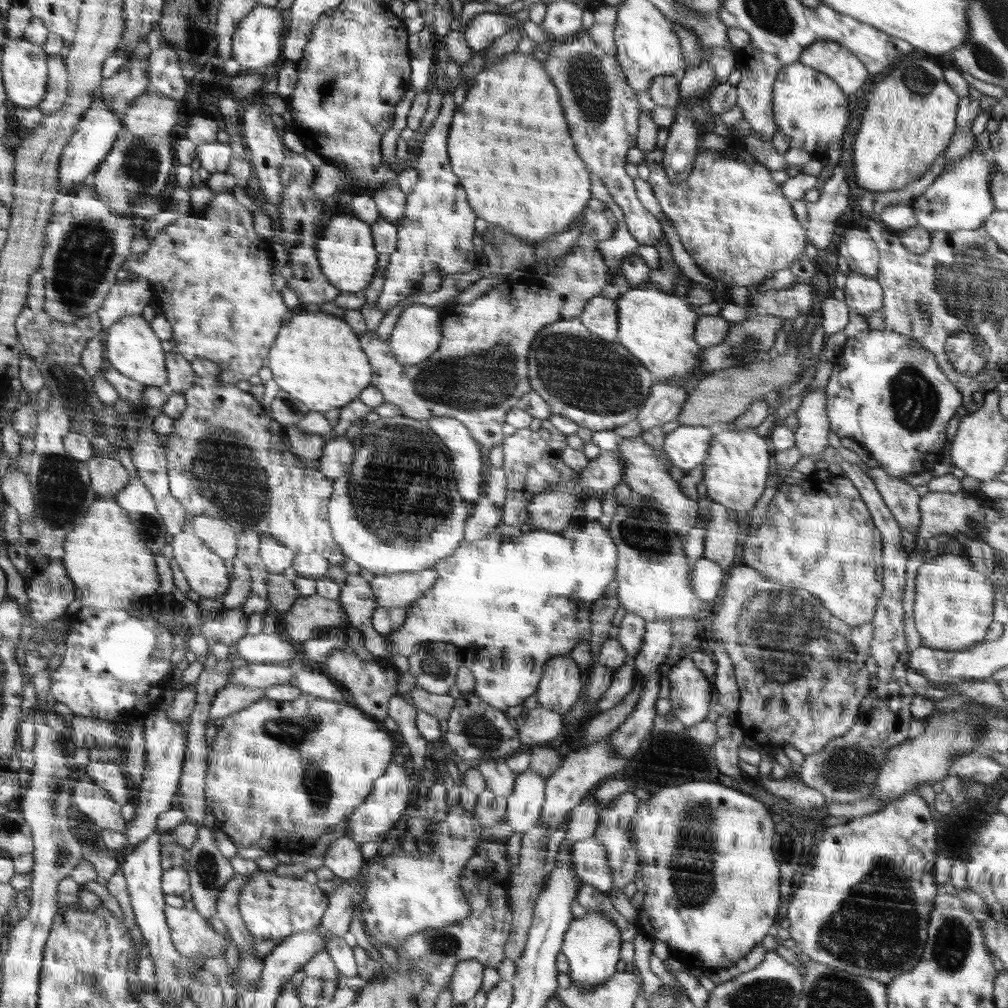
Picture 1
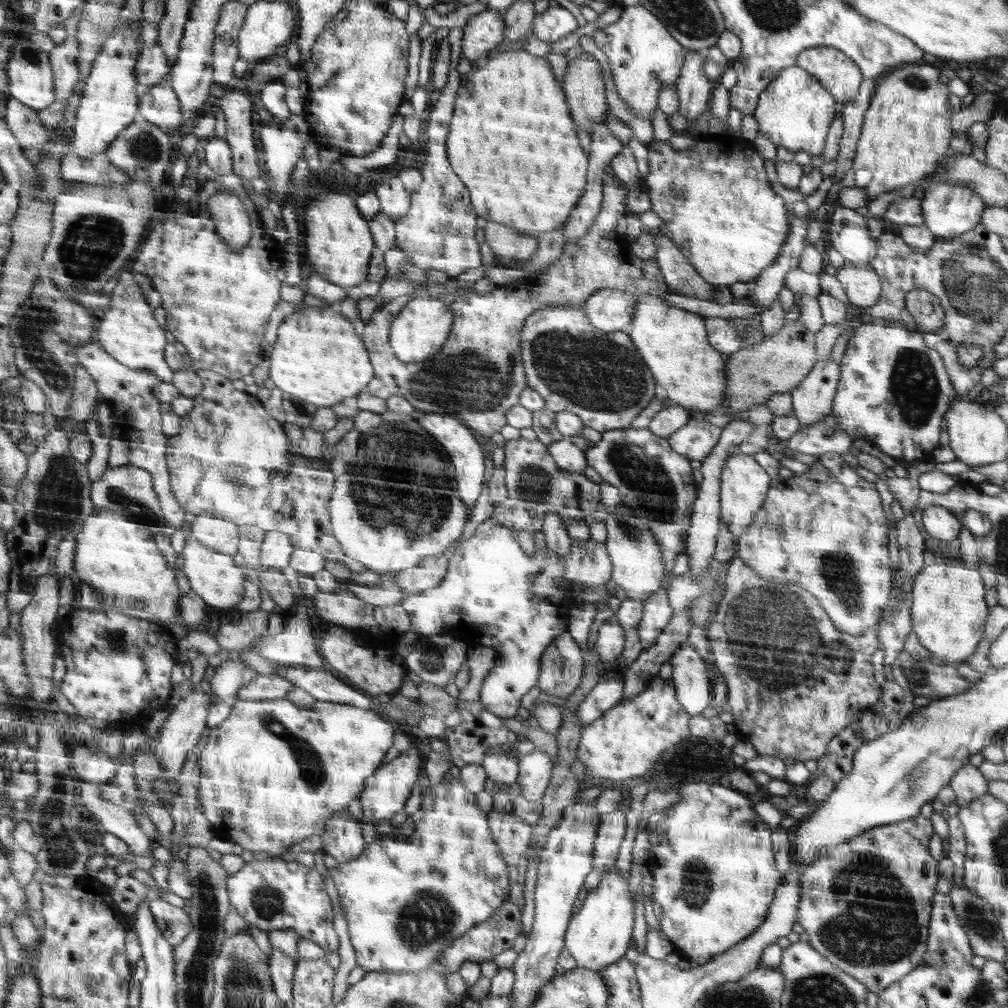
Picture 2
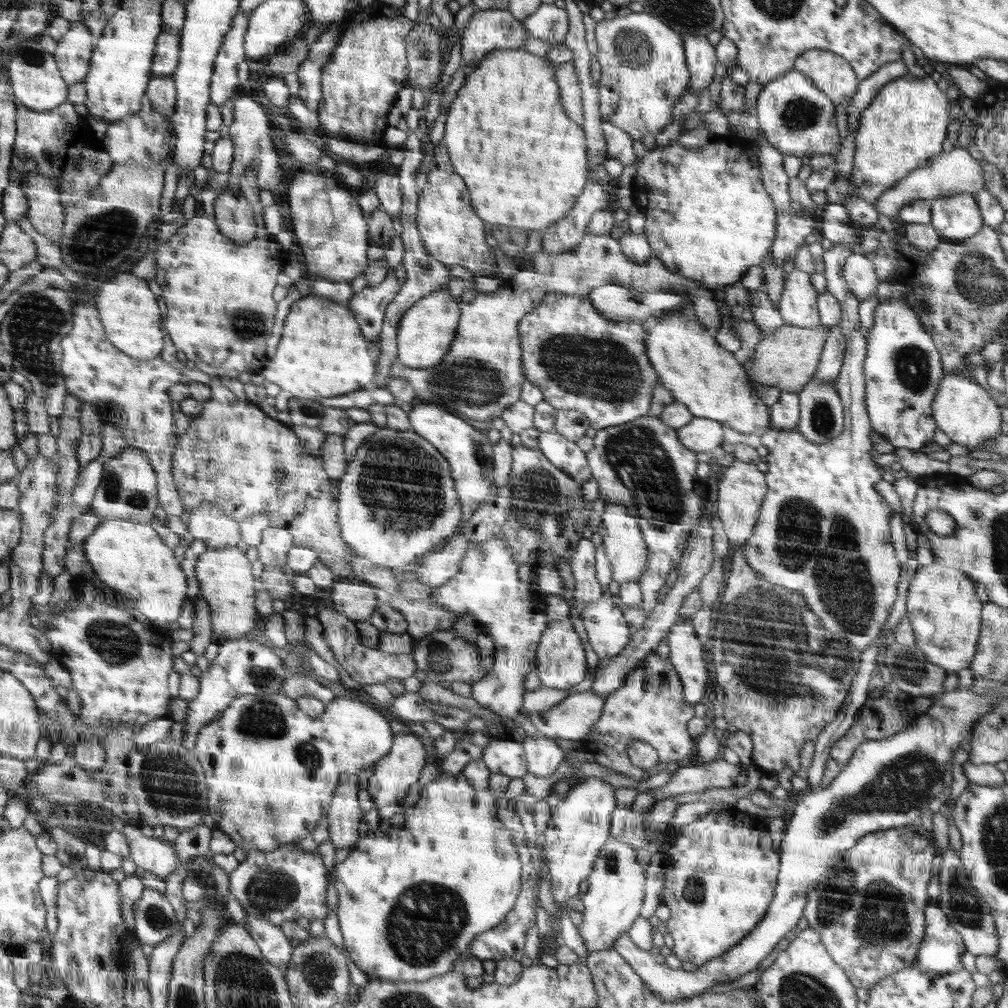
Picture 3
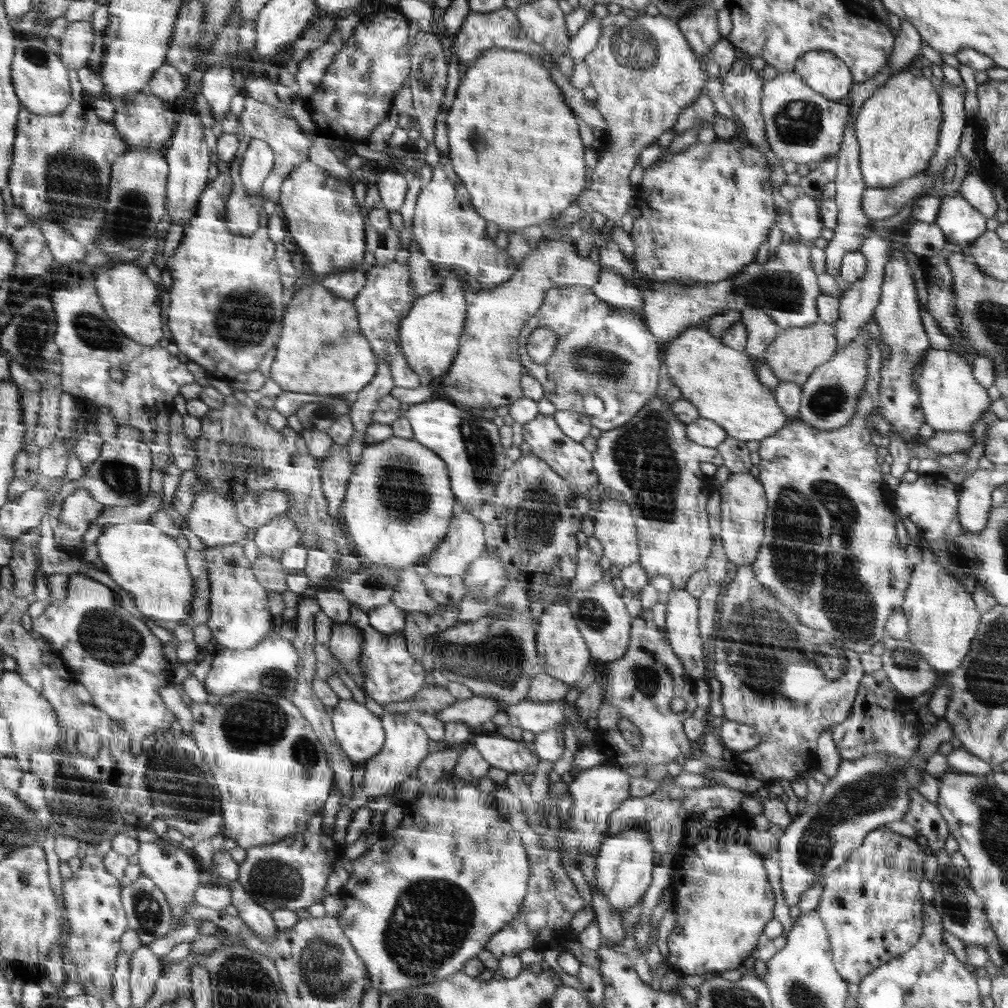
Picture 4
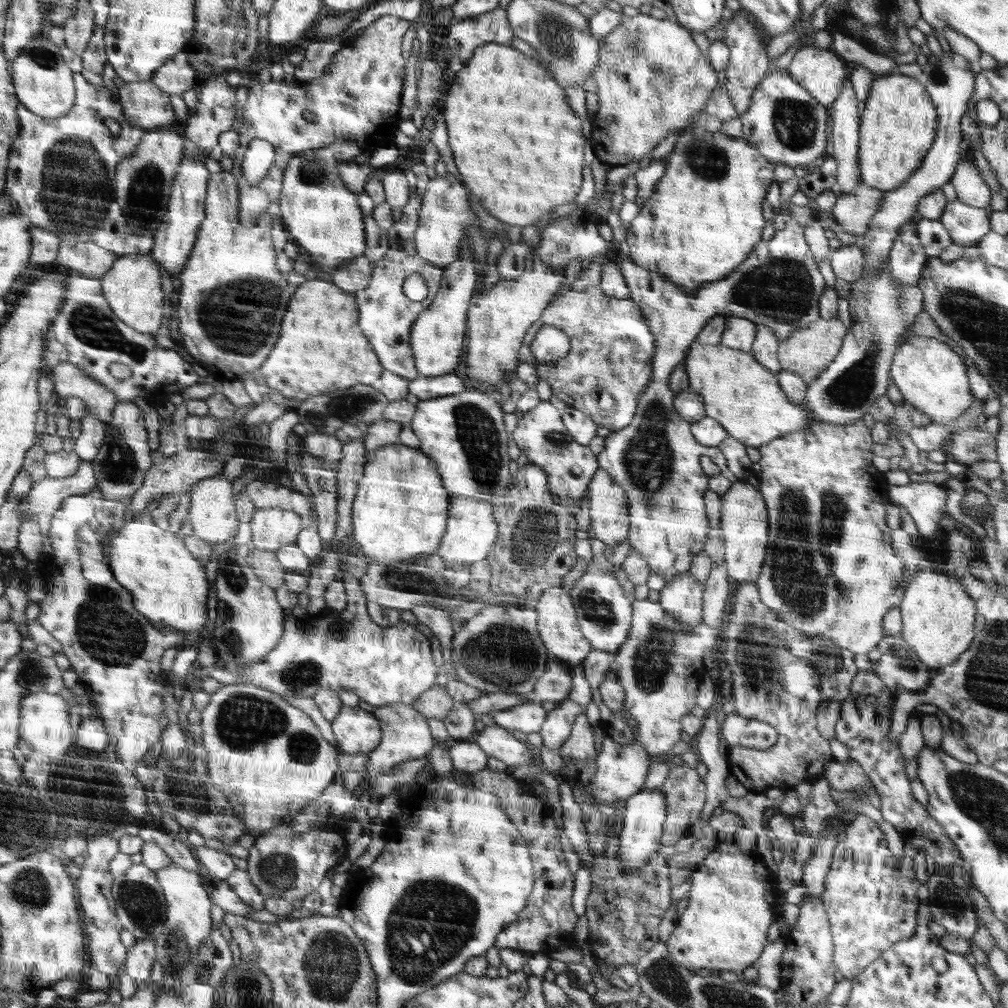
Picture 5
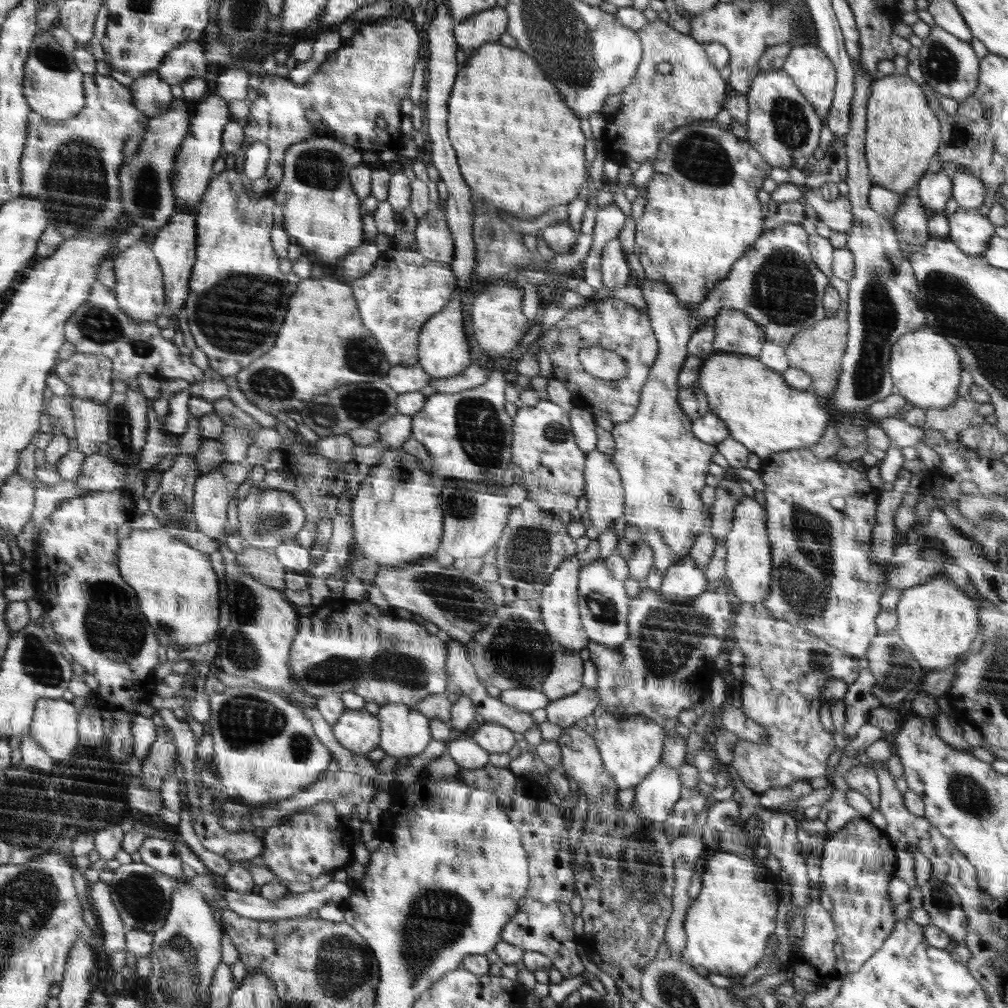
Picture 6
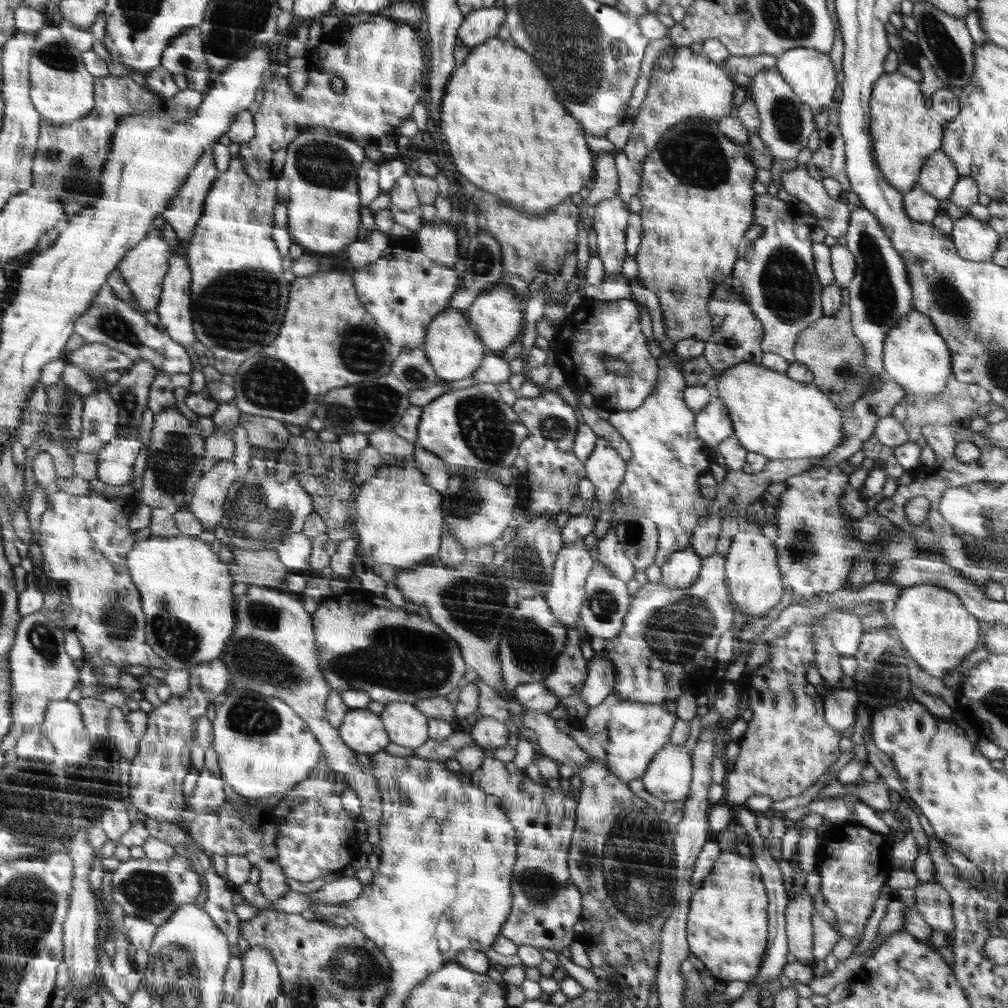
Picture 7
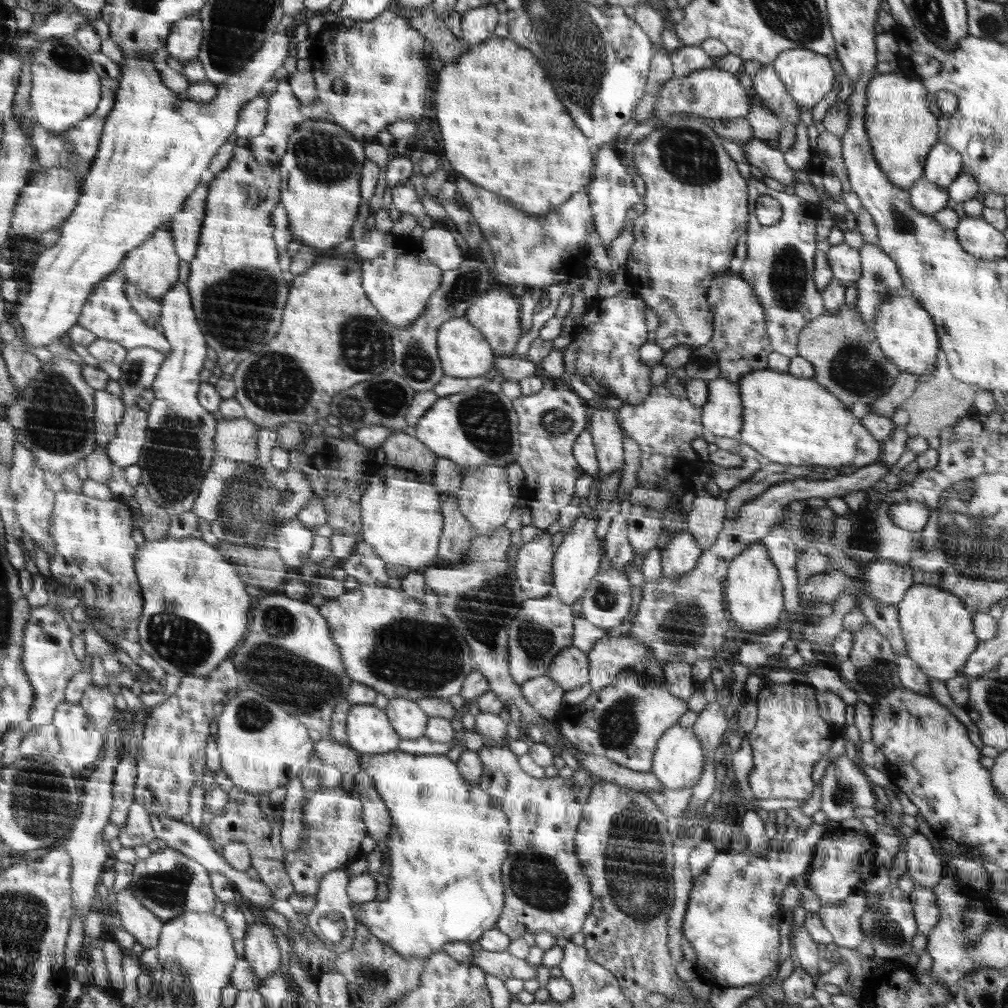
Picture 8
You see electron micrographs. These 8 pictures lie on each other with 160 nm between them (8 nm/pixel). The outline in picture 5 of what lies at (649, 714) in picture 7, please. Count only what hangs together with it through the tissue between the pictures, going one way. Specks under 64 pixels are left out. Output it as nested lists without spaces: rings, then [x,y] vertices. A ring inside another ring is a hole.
[[[604,736],[602,750],[597,753],[596,775],[584,787],[596,798],[597,804],[614,805],[617,799],[626,800],[642,790],[650,768],[650,755],[640,743],[620,745],[616,740]]]

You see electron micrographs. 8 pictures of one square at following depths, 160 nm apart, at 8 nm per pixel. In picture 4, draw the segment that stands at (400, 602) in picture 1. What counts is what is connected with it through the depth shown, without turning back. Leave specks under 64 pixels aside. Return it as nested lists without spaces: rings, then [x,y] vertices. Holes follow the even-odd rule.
[[[457,512],[444,542],[424,562],[437,575],[462,575],[487,549],[484,527],[476,512]]]

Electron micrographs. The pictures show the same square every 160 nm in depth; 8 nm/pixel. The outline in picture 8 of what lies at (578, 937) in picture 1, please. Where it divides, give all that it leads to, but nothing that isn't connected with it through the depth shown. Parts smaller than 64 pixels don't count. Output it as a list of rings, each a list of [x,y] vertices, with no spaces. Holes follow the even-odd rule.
[[[676,723],[676,728],[669,728],[668,736],[664,736],[664,740],[660,740],[660,752],[655,753],[656,768],[652,768],[651,772],[664,788],[690,788],[703,776],[704,744],[692,727],[684,728],[680,723]]]

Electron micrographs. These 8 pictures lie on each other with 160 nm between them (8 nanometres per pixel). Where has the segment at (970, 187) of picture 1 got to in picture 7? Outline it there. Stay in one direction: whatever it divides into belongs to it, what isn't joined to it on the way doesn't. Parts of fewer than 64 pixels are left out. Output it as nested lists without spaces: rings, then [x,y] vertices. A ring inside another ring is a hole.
[[[968,213],[954,223],[951,237],[962,258],[986,262],[992,260],[1002,235]]]

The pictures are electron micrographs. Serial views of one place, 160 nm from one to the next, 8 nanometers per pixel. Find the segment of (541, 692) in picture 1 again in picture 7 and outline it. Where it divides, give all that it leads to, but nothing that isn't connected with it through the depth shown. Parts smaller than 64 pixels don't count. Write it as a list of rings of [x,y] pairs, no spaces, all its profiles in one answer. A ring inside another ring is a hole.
[[[582,539],[565,544],[559,551],[553,566],[553,575],[544,598],[552,608],[556,620],[564,624],[564,628],[575,629],[582,620],[583,603],[586,602],[586,584],[592,571],[592,556],[584,546]]]

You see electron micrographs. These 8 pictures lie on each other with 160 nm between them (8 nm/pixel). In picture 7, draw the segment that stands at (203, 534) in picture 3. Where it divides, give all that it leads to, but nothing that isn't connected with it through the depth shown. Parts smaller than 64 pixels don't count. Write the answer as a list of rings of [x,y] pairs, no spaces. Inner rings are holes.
[[[218,461],[207,468],[197,484],[188,509],[194,513],[204,531],[214,531],[225,511],[226,494],[236,480],[236,466],[232,461]]]

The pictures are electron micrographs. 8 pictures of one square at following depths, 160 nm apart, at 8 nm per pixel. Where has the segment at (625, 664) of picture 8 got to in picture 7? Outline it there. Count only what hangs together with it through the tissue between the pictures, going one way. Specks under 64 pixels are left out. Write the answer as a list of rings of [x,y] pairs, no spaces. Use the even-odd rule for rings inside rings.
[[[595,656],[588,662],[588,680],[579,693],[588,708],[594,708],[612,693],[614,689],[614,668],[612,663],[602,656]]]

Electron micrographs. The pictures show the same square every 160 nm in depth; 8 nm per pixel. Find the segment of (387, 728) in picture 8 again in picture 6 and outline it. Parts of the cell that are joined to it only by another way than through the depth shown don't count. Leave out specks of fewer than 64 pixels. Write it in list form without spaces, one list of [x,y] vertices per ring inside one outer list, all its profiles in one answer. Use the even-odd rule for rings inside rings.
[[[366,709],[347,710],[333,726],[333,735],[344,748],[358,754],[367,754],[378,748],[382,739],[378,720]]]

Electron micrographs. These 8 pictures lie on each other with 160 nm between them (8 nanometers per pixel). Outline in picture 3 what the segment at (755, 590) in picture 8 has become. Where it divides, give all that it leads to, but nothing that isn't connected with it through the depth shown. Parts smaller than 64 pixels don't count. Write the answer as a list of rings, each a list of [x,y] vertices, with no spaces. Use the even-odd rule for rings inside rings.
[[[735,460],[728,466],[726,473],[718,484],[718,496],[716,502],[716,518],[722,522],[726,530],[734,552],[751,538],[756,526],[759,510],[766,496],[766,483],[762,471],[758,470],[756,464]]]

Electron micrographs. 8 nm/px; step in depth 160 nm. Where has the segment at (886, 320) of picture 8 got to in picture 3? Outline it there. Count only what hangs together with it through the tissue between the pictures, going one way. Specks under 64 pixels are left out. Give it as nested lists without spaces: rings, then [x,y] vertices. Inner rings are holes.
[[[944,373],[940,379],[936,396],[931,404],[932,416],[942,432],[951,442],[966,446],[969,450],[981,449],[988,441],[1001,433],[1001,409],[996,400],[975,380],[956,373]]]

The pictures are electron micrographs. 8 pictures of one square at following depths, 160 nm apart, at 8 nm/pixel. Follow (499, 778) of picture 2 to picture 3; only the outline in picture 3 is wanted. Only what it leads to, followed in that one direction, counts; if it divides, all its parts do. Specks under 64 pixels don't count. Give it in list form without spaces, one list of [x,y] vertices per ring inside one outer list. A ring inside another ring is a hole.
[[[520,738],[492,739],[483,750],[482,762],[490,773],[504,774],[508,778],[521,778],[527,774],[526,758]]]

